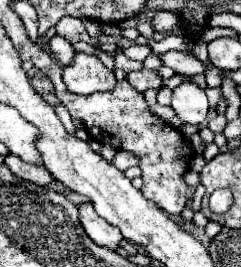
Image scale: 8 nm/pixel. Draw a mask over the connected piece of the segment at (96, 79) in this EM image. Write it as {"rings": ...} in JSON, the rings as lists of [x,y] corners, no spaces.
{"rings":[[[84,52],[74,54],[72,64],[64,66],[62,78],[70,92],[82,96],[112,90],[116,86],[114,72],[108,70],[94,54]]]}

